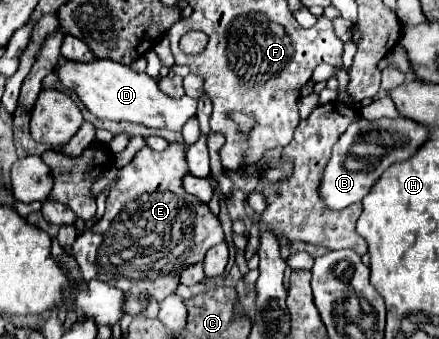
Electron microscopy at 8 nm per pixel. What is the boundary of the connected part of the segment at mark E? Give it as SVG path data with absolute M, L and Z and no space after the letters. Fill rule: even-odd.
M171 142L167 150L155 152L149 146L141 148L135 158L123 168L121 178L107 196L107 208L101 220L97 220L83 236L79 236L71 248L73 258L77 260L83 280L103 280L119 290L127 290L127 312L135 316L139 312L139 294L147 290L155 300L165 300L175 294L181 278L181 270L191 264L197 264L205 258L205 252L223 242L223 226L219 218L209 210L207 204L201 204L197 196L185 192L181 178L187 172L183 168L183 146Z

